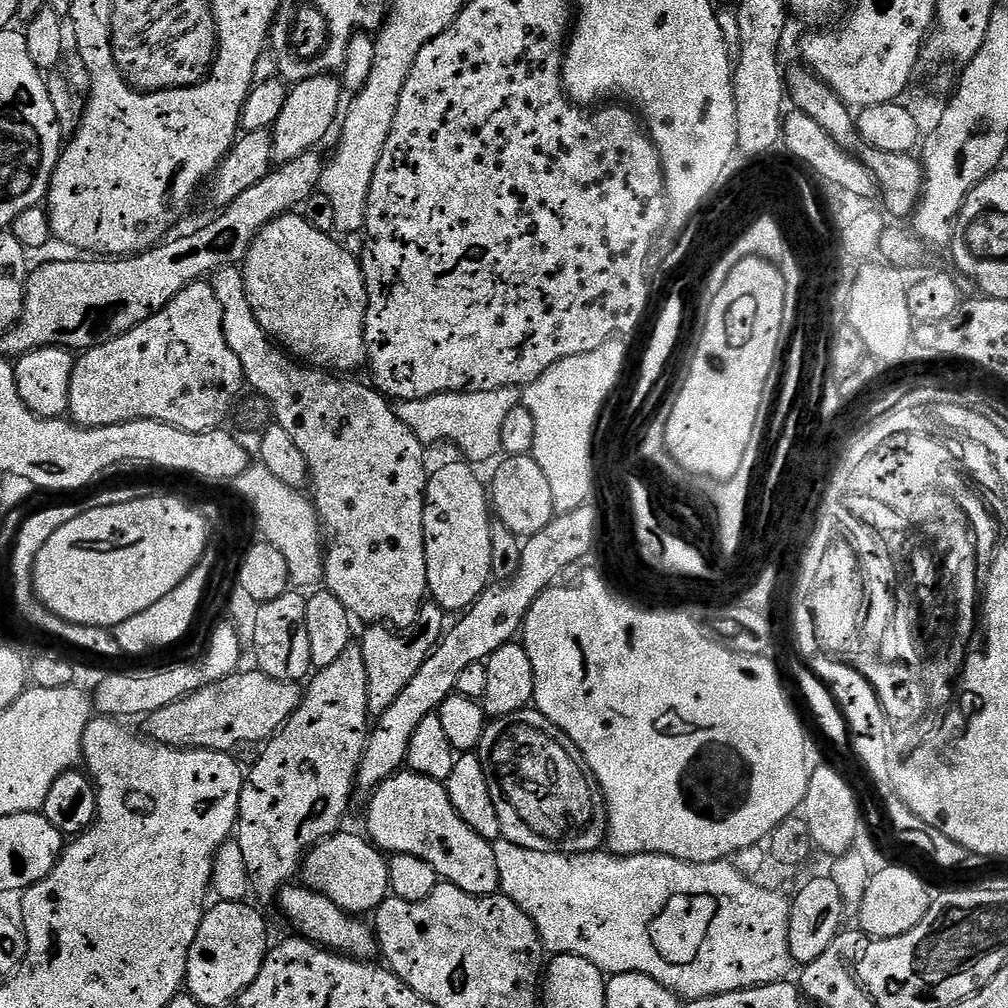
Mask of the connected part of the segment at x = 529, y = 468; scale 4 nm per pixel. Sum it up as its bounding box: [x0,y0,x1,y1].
[490,456,554,538]

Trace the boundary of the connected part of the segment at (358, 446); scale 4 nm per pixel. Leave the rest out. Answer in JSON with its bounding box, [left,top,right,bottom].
[210,266,430,630]

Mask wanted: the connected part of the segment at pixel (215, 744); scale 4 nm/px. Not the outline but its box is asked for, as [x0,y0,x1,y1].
[146,670,302,753]

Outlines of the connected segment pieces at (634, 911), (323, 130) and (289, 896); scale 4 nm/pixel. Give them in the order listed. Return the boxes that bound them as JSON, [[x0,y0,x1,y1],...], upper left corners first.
[[492,838,794,1001],[270,74,342,165],[278,882,378,962]]

